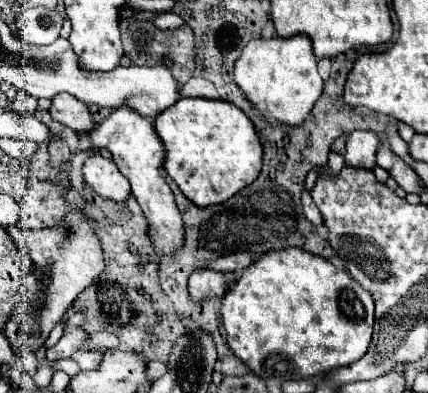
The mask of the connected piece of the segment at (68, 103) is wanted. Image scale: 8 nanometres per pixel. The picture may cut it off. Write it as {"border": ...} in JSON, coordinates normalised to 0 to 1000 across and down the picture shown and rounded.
{"border":[[[161,239],[129,244],[114,290],[119,290],[119,300],[129,300],[133,310],[152,316],[157,326],[166,326],[175,336],[208,336],[213,326],[222,326],[208,275]]]}

